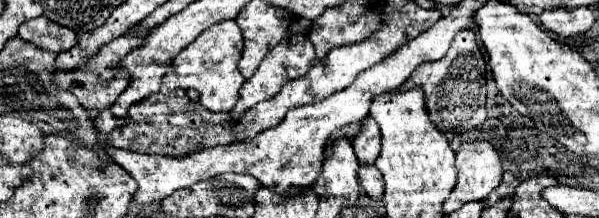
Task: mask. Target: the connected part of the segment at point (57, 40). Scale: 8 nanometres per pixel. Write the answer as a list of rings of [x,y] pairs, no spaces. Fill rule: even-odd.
[[[38,16],[38,18],[24,22],[24,26],[20,26],[18,36],[24,42],[30,42],[40,50],[54,52],[54,54],[66,52],[78,44],[74,30],[66,30],[64,26],[52,22],[46,16]]]

